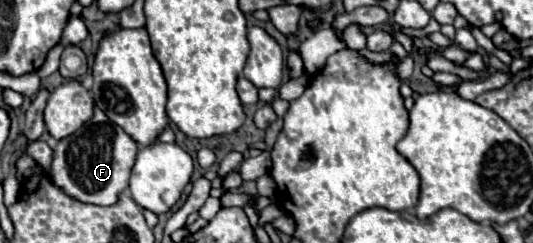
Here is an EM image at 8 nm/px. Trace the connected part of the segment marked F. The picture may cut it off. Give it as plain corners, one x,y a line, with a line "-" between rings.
96,110
90,122
86,122
80,130
62,138
56,144
48,174
52,182
74,200
94,206
112,206
128,188
128,178
136,160
136,152
138,144
132,140
132,136
110,122
102,110

